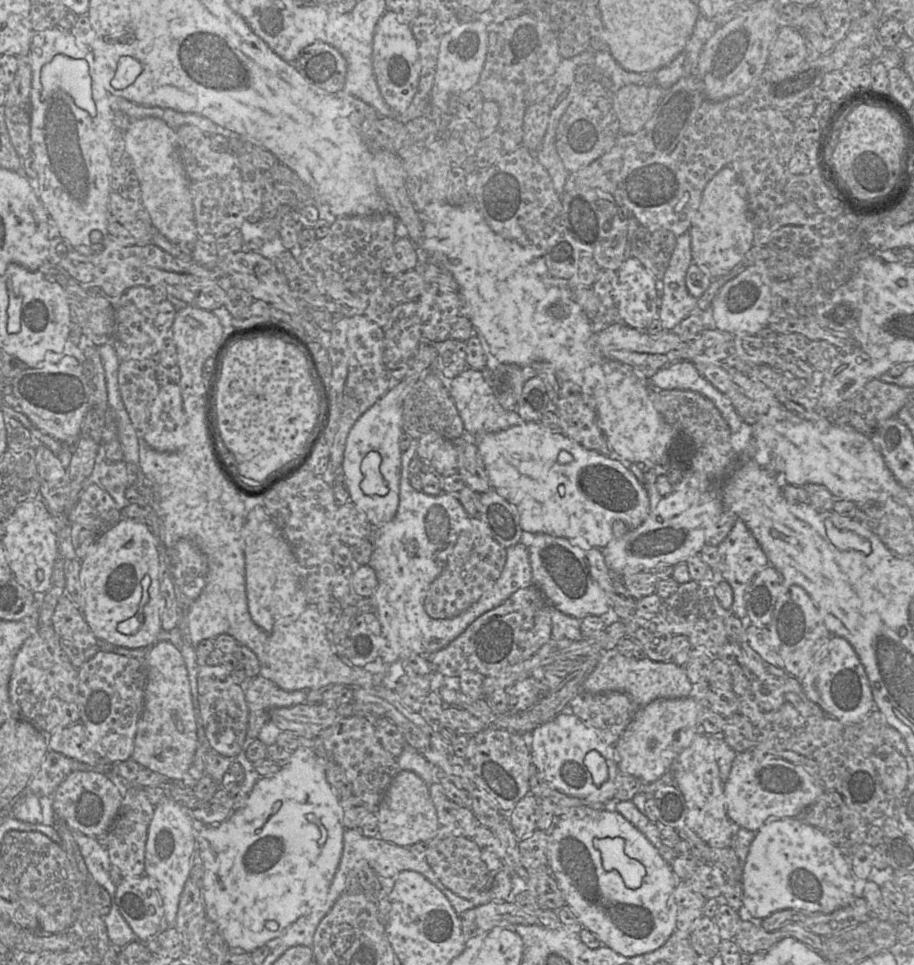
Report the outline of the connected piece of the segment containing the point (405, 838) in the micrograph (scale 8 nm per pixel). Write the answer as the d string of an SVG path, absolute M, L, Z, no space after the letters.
M401 770L394 776L375 814L379 837L401 847L428 842L439 833L439 822L430 797L429 785L411 771Z

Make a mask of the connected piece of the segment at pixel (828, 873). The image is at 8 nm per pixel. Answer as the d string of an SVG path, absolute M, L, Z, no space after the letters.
M790 817L769 819L756 832L741 881L726 879L721 899L734 910L744 906L752 917L763 920L786 909L831 913L854 897L862 897L861 884L839 848L823 830Z

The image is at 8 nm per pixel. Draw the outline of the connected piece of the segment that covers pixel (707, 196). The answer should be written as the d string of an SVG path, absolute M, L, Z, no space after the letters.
M730 167L721 169L706 185L689 228L692 261L712 279L728 274L753 246L746 190Z

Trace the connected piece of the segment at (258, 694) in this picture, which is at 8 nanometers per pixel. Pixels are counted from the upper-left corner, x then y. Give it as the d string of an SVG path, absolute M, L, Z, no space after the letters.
M260 674L246 680L244 693L249 710L245 741L251 741L251 743L257 739L262 727L270 721L271 709L303 704L307 697L307 691L283 690Z

